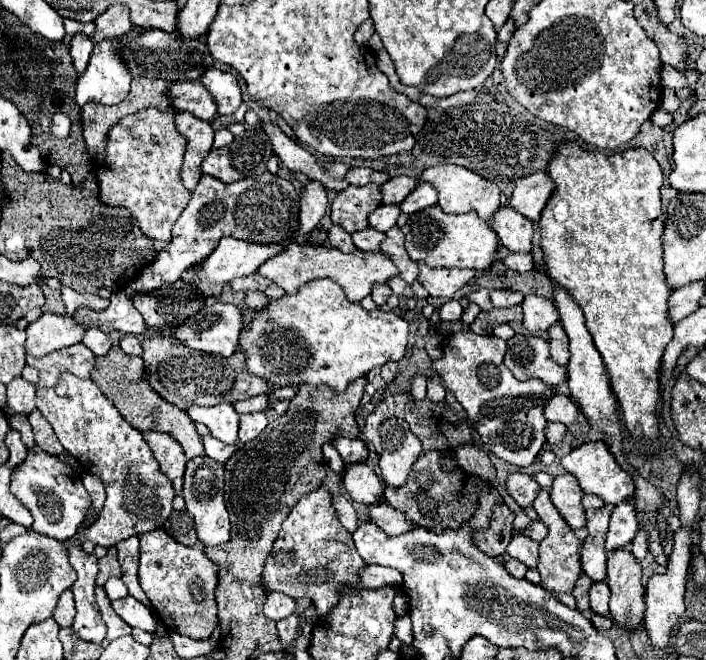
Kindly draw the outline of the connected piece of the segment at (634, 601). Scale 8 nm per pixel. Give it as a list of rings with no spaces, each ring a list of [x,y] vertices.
[[[620,547],[608,555],[608,587],[612,591],[610,613],[612,619],[622,627],[636,627],[644,619],[644,585],[642,585],[642,565],[638,559],[626,549]]]

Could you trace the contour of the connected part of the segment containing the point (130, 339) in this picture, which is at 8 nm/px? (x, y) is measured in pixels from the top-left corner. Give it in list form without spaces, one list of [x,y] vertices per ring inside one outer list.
[[[126,335],[122,341],[120,341],[120,347],[124,353],[128,355],[142,355],[142,341],[136,337],[136,335]]]

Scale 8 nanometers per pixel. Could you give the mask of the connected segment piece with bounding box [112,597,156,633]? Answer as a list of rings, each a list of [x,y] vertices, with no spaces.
[[[122,597],[118,601],[112,601],[112,609],[116,611],[118,617],[122,617],[130,627],[138,627],[144,629],[148,633],[152,633],[154,629],[154,617],[152,613],[134,597]]]

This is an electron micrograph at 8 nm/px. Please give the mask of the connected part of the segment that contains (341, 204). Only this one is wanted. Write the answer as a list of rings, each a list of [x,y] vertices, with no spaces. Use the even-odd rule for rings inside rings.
[[[376,183],[348,187],[340,191],[332,203],[332,223],[354,233],[368,227],[368,215],[382,205],[382,193]]]

